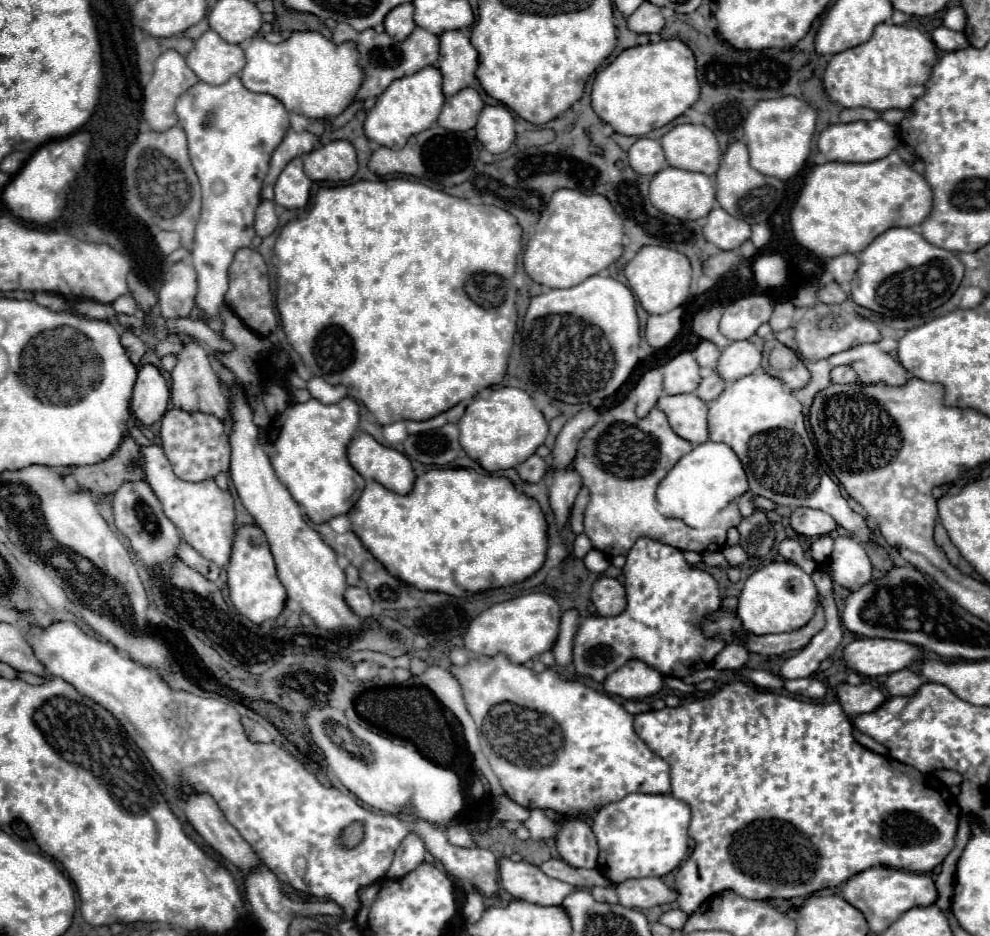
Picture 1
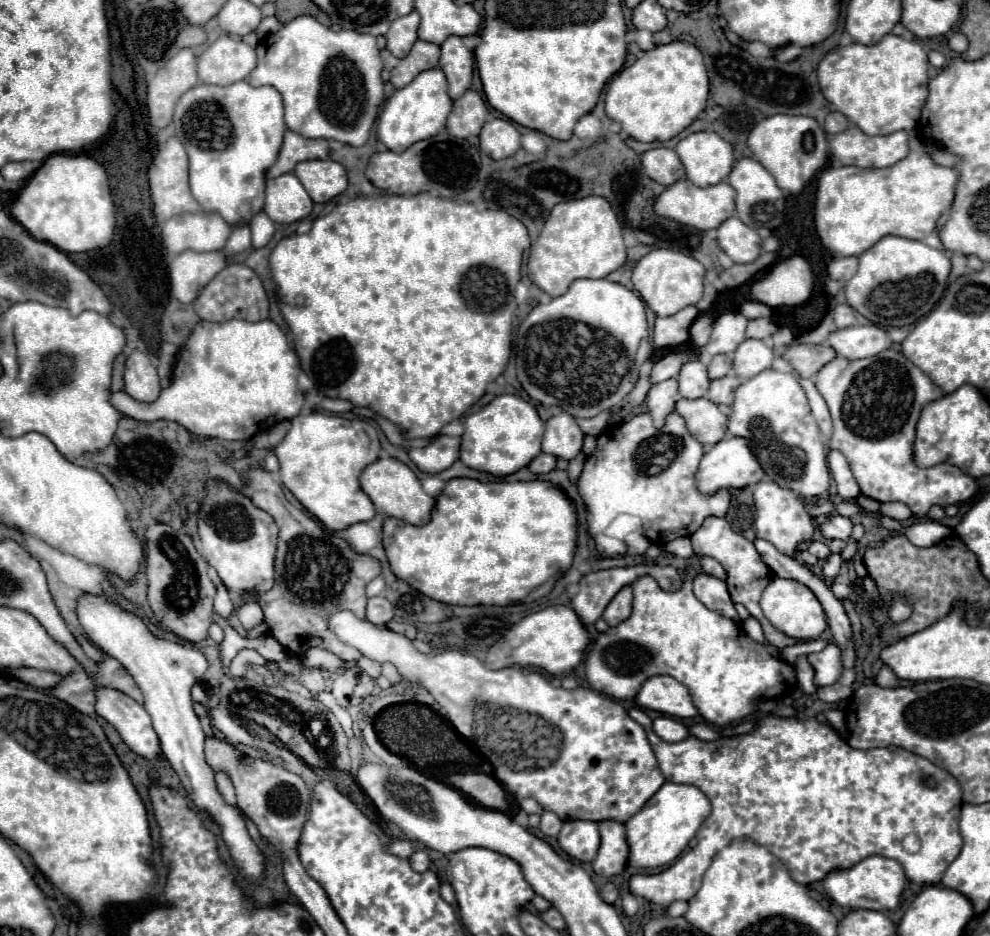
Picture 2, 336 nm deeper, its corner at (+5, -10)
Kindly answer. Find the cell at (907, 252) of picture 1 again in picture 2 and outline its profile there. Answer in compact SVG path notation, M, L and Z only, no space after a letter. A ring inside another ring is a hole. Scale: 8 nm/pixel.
M887 235L859 255L859 271L847 281L845 297L853 309L857 309L875 325L913 325L937 305L949 271L951 261L943 251L921 241Z

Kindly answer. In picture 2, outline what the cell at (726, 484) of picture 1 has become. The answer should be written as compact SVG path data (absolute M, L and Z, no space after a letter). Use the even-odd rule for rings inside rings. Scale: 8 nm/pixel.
M725 437L723 441L711 445L705 449L705 455L701 459L699 471L697 471L697 489L701 493L713 493L721 487L725 489L737 489L737 487L749 487L759 483L765 477L765 471L753 451L749 449L749 443L741 437Z

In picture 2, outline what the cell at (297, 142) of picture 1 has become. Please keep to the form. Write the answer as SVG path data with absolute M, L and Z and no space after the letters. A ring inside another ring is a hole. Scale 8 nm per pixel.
M293 131L285 133L285 141L275 165L267 171L267 177L277 177L283 173L291 173L297 163L307 159L327 159L329 145L325 139L305 139Z

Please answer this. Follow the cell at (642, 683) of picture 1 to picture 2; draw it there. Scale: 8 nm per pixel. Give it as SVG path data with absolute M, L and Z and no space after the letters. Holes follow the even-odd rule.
M651 677L639 689L635 701L643 709L659 711L671 717L689 719L697 715L689 689L673 677Z

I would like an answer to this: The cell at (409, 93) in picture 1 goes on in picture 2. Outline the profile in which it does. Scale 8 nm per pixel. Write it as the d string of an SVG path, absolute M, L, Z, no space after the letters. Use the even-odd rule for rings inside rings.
M441 69L423 71L409 85L397 89L395 95L391 95L385 101L377 121L377 137L391 151L405 151L413 143L441 133L445 129L445 121L451 111L451 105L453 101L447 95L445 73Z

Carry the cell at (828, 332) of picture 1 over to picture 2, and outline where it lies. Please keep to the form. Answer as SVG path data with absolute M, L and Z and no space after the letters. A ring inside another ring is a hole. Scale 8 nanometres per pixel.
M877 325L847 327L829 335L827 343L837 349L845 359L865 359L873 357L891 347L889 335Z

